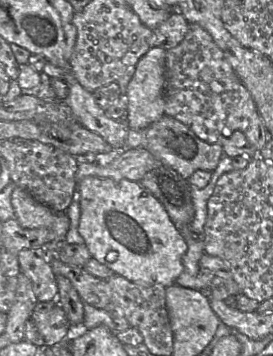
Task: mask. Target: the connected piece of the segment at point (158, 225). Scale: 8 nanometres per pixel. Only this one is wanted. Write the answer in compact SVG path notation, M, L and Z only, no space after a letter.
M89 176L76 183L76 199L78 199L81 209L78 232L84 238L84 244L87 246L93 258L95 258L100 263L106 265L114 272L114 274L123 276L127 280L138 284L149 286L162 285L165 288L175 284L176 279L179 277L179 275L183 272L184 269L183 257L187 252L188 244L183 235L174 225L173 221L170 219L169 214L162 205L162 203L148 189L143 187L137 181L130 181L127 179L114 180L112 178Z

